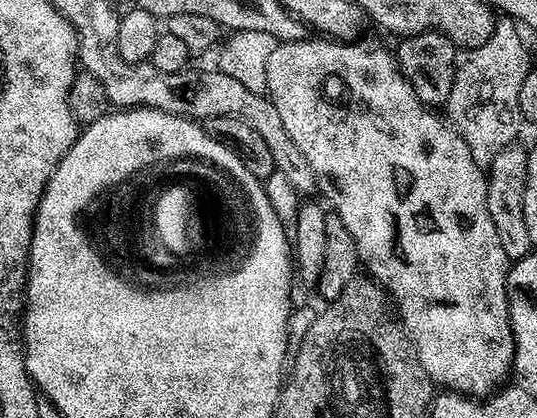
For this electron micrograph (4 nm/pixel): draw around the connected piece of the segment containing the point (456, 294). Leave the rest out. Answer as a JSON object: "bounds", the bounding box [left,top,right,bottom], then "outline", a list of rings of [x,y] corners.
{"bounds":[266,36,513,396],"outline":[[[309,36],[299,42],[281,42],[271,53],[266,66],[267,95],[278,108],[279,118],[295,148],[306,157],[320,192],[322,190],[333,201],[332,209],[341,217],[343,224],[347,224],[347,232],[351,232],[351,240],[355,240],[360,265],[364,269],[366,266],[370,270],[366,271],[386,287],[391,295],[405,332],[417,352],[417,359],[429,379],[449,392],[466,396],[488,396],[506,381],[504,378],[513,370],[513,329],[505,287],[511,259],[503,252],[499,235],[495,232],[495,224],[491,220],[491,212],[487,212],[486,171],[477,163],[475,156],[471,156],[471,148],[467,148],[460,132],[436,109],[419,100],[415,88],[411,88],[405,74],[397,67],[394,51],[390,47],[388,50],[383,43],[376,42],[373,38],[365,38],[366,36],[356,40],[334,40],[329,36],[313,37],[317,38]]]}

